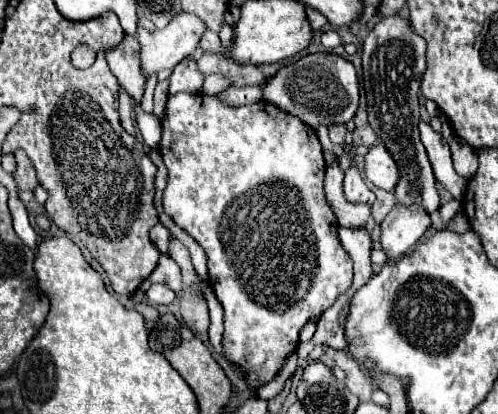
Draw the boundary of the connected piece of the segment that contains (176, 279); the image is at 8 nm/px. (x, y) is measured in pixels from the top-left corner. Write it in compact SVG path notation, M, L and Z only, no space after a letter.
M161 254L157 268L155 268L153 274L149 276L149 282L151 282L151 284L163 282L163 284L167 284L175 294L181 294L181 292L183 292L181 270L179 270L179 266L173 262L173 258L167 256L167 254Z

